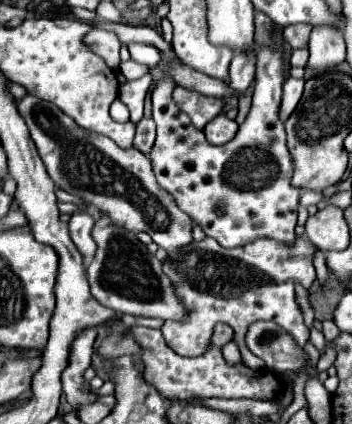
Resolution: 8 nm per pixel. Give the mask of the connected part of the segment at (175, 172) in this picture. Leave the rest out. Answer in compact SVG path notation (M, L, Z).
M282 38L282 50L276 50L276 52L270 50L270 46L258 46L258 54L256 54L256 88L254 88L252 108L250 108L246 120L240 124L240 130L238 130L238 134L234 136L234 140L230 140L228 144L222 144L222 146L212 146L212 144L204 138L204 132L198 130L198 128L194 128L194 124L190 122L190 118L188 118L184 112L178 110L178 106L176 106L174 100L172 100L172 90L174 90L174 86L176 86L174 80L170 80L170 78L168 78L168 80L162 80L162 82L158 82L158 84L154 86L154 90L152 90L152 106L154 106L152 118L154 118L156 126L158 126L158 136L156 136L156 142L154 142L154 146L152 146L150 160L152 160L152 166L154 166L156 180L158 180L158 184L160 184L166 192L170 192L170 194L174 196L174 200L178 202L178 208L180 208L182 212L186 212L198 226L202 226L202 230L204 230L206 236L218 240L220 246L238 248L238 246L246 246L246 244L252 242L254 238L270 238L270 240L276 240L276 242L282 242L282 244L290 244L290 246L296 242L294 228L296 228L298 200L300 200L300 192L302 192L302 190L296 188L296 186L292 186L292 182L290 182L290 178L292 178L292 174L294 174L294 160L290 158L290 152L288 152L288 146L286 146L284 122L278 118L280 100L282 100L282 86L284 86L284 82L286 82L286 74L284 74L284 64L286 64L286 60L284 60L284 56L290 54L290 52L292 52L292 50L290 50L290 44L288 44L284 38Z

